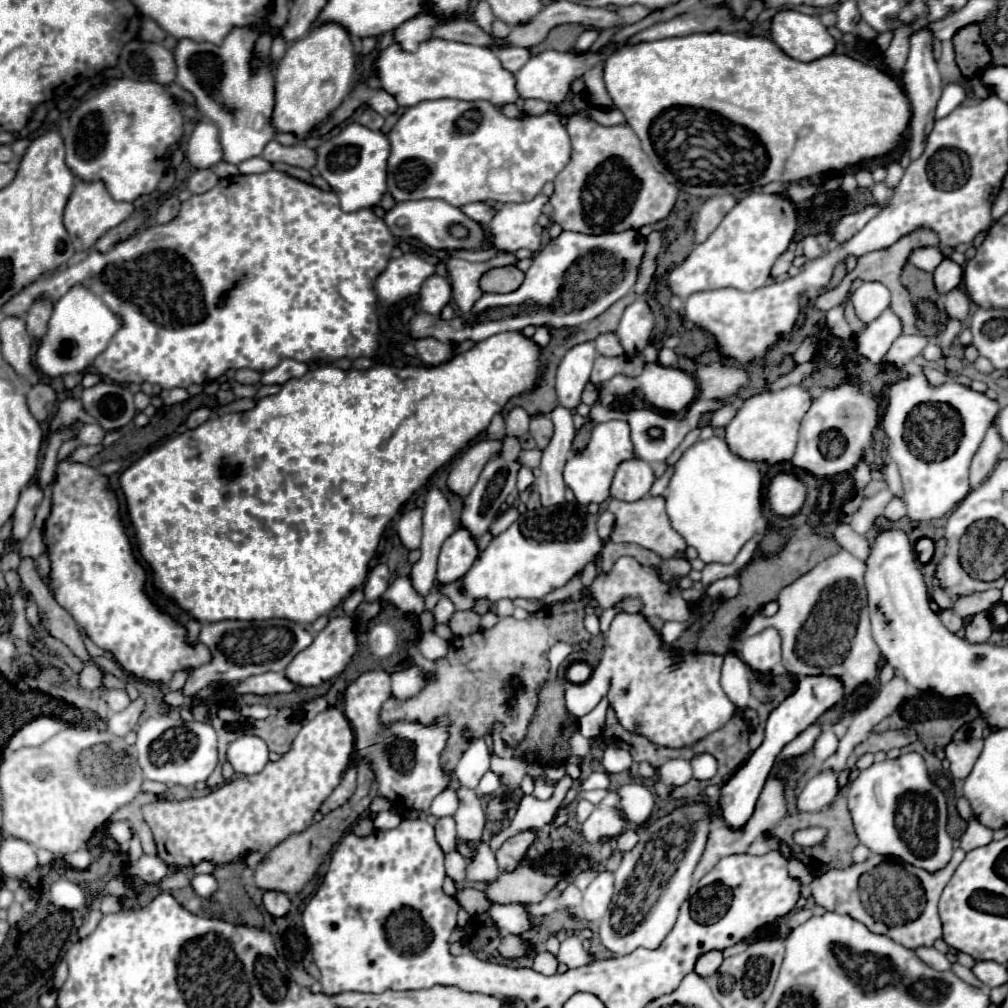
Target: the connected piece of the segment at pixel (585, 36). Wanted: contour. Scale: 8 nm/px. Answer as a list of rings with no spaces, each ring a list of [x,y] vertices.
[[[588,28],[588,30],[584,30],[582,34],[580,34],[580,38],[578,38],[578,42],[576,42],[576,50],[578,52],[582,52],[582,50],[588,50],[594,42],[596,42],[596,38],[598,38],[598,30],[594,30],[594,28]]]

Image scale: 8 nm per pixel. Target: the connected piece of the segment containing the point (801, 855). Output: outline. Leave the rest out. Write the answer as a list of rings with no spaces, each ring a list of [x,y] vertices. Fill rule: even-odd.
[[[842,794],[826,810],[820,810],[820,812],[814,812],[814,814],[796,812],[796,814],[784,818],[774,828],[774,834],[780,838],[780,842],[784,842],[784,844],[788,844],[792,848],[792,856],[794,858],[798,858],[800,862],[804,862],[814,872],[824,872],[828,868],[848,868],[852,864],[852,850],[858,846],[858,838],[856,838],[856,832],[852,828],[852,818],[850,818],[850,812],[848,812],[848,806],[846,806],[846,798]],[[812,826],[824,826],[828,830],[828,838],[820,846],[802,848],[802,846],[798,846],[798,844],[792,842],[792,834],[798,828],[812,828]]]

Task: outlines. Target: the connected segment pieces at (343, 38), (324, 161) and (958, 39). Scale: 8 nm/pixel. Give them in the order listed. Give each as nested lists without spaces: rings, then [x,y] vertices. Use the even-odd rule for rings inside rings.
[[[338,24],[314,26],[306,38],[292,42],[274,70],[274,128],[278,128],[278,132],[294,132],[294,136],[306,136],[310,128],[318,128],[318,124],[322,124],[322,120],[326,120],[326,116],[330,116],[330,112],[334,112],[334,108],[338,108],[338,104],[342,104],[342,100],[350,92],[354,60],[356,54],[352,48],[352,38]]]
[[[354,122],[348,124],[338,136],[322,142],[316,152],[316,170],[336,192],[344,212],[354,212],[358,208],[374,208],[382,200],[386,192],[386,160],[390,156],[388,136]]]
[[[968,24],[966,28],[960,28],[954,38],[954,52],[956,52],[956,64],[964,76],[976,76],[990,64],[990,52],[982,40],[980,24]]]

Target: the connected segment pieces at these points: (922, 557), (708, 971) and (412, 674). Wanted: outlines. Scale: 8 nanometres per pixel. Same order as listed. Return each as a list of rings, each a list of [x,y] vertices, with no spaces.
[[[920,538],[916,544],[914,544],[914,550],[918,552],[918,560],[920,562],[930,562],[932,554],[934,554],[934,542],[930,538]]]
[[[712,950],[712,952],[708,952],[708,954],[704,954],[704,956],[698,958],[694,972],[696,972],[698,976],[706,978],[706,976],[712,976],[714,972],[718,972],[720,964],[722,964],[722,952]]]
[[[410,664],[408,668],[392,674],[392,694],[396,700],[408,700],[426,688],[426,680],[428,674],[420,666]]]

